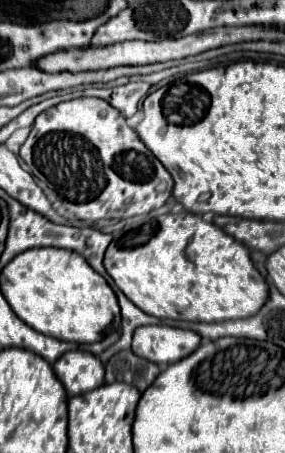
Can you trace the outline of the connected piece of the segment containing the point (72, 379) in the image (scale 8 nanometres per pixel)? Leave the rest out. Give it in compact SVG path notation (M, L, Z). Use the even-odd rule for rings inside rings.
M67 351L63 353L55 365L53 371L57 379L63 383L67 389L67 395L81 395L87 391L93 391L103 385L103 363L99 357L87 351Z

